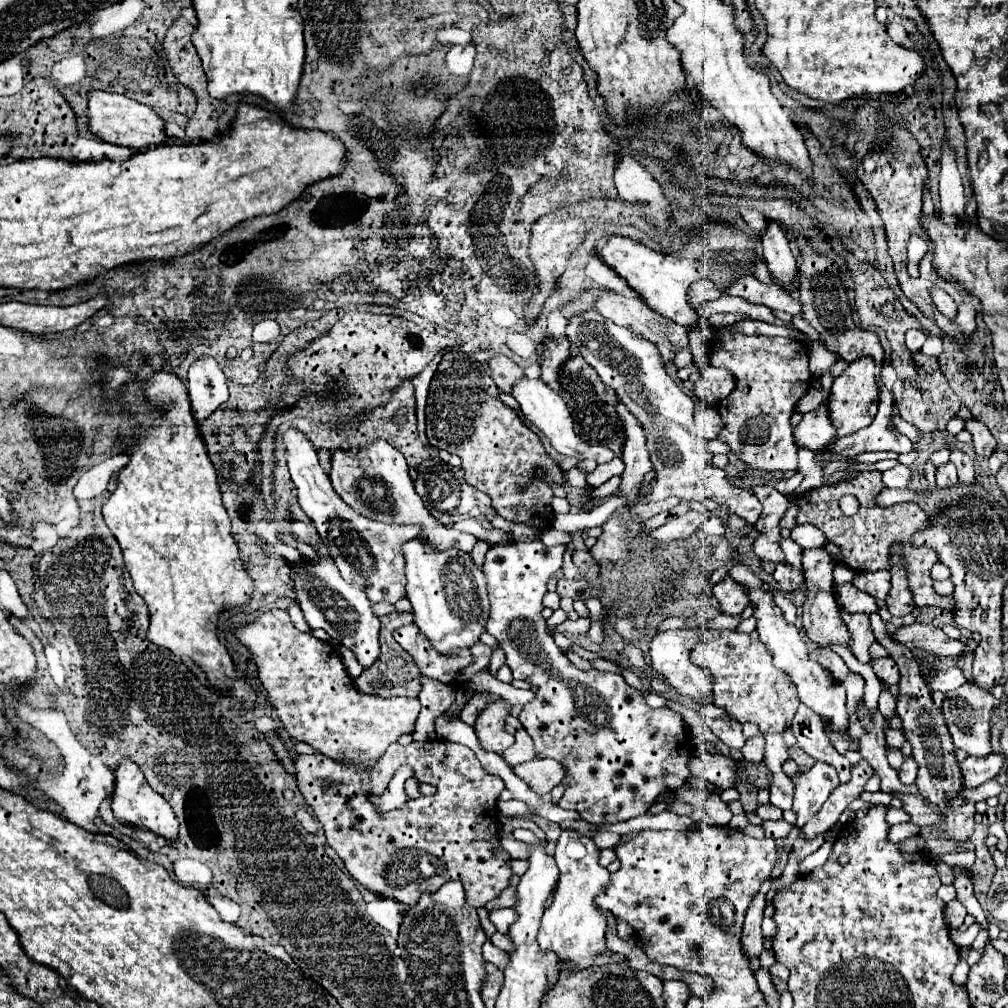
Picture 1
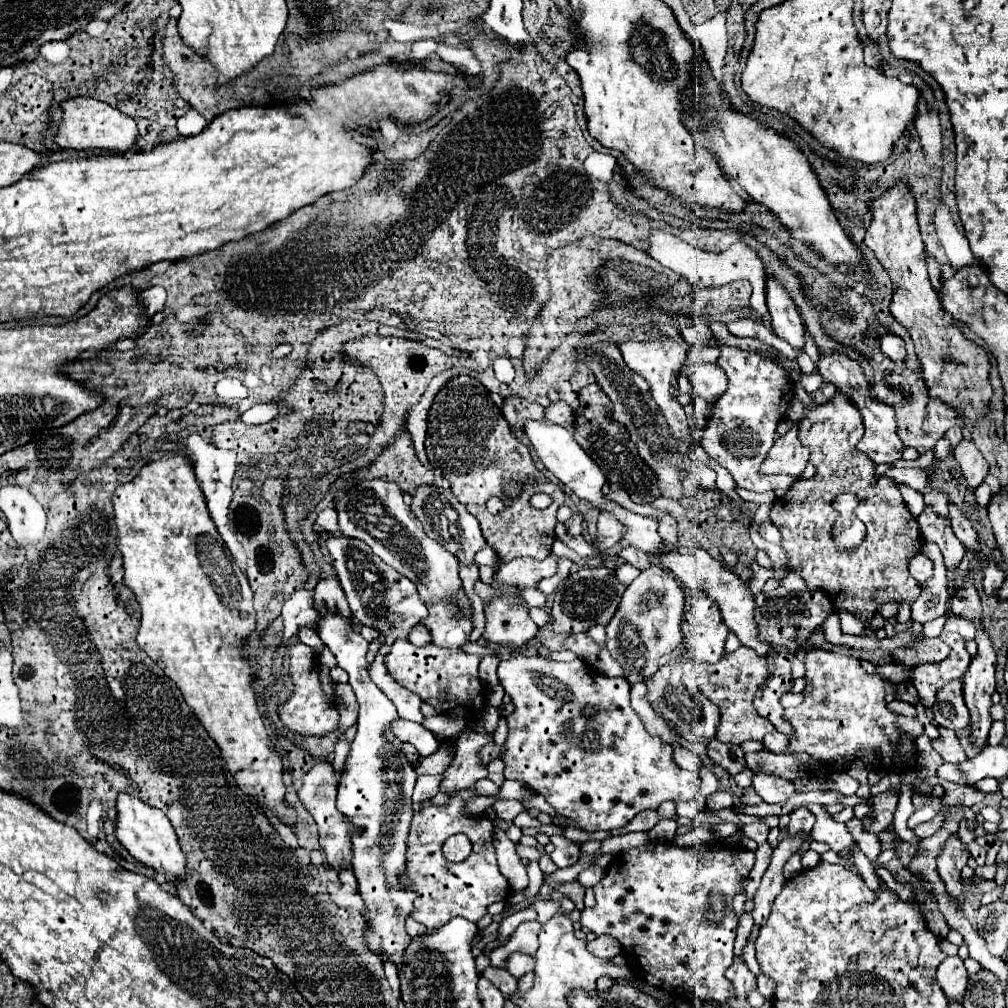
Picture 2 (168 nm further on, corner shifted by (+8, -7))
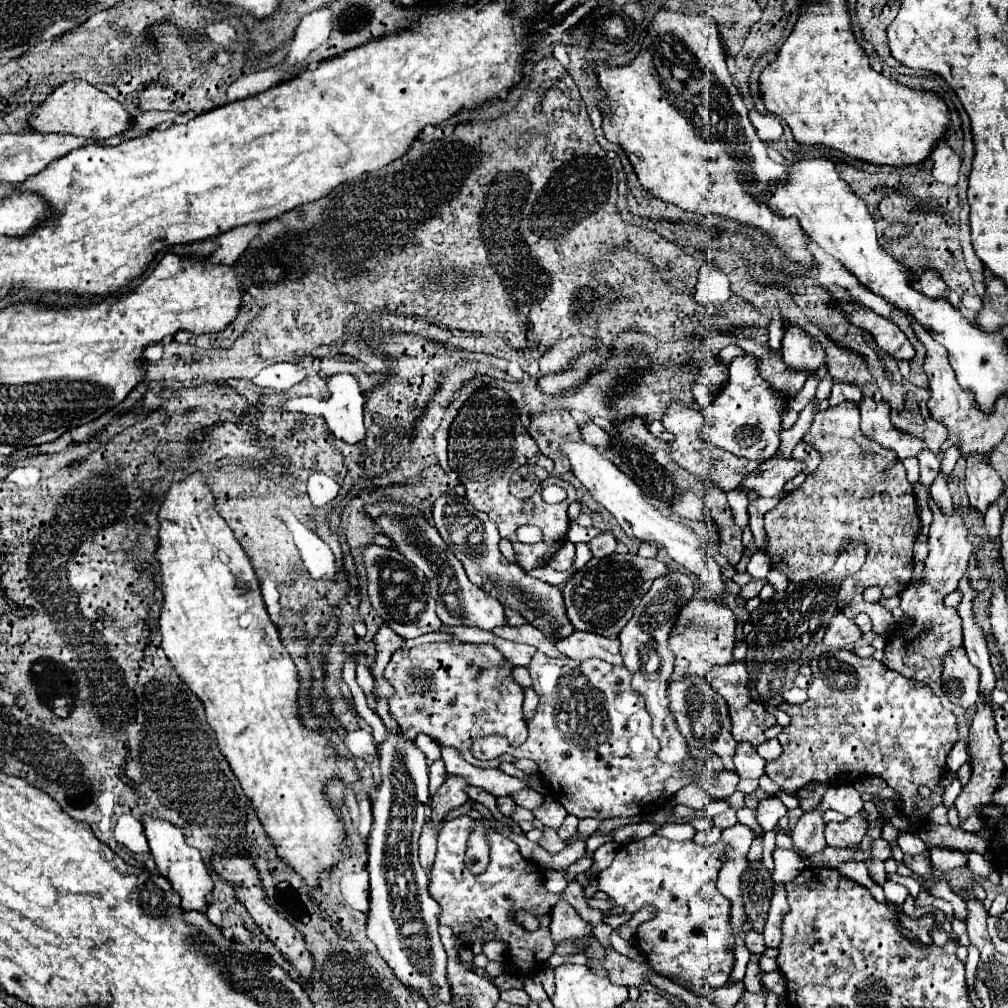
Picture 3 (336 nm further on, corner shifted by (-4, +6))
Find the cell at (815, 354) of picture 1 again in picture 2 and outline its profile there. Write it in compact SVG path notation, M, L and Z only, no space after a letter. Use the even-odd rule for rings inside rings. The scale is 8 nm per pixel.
M813 373L813 375L801 375L801 379L799 379L799 385L801 385L807 393L817 391L817 389L821 387L821 383L823 383L823 379L821 379L819 373Z

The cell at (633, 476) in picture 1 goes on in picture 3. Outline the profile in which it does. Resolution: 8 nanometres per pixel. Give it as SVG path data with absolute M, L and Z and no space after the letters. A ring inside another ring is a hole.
M605 530L601 532L599 536L595 536L591 542L591 552L595 558L603 558L603 556L609 556L615 552L615 546L617 546L617 540L615 540L615 534L611 530Z

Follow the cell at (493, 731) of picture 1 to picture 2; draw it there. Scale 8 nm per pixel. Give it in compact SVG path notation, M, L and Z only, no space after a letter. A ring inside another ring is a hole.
M475 725L457 737L455 743L455 757L447 771L443 773L441 791L453 795L453 791L473 789L479 779L487 777L487 767L481 765L477 751L491 741L491 735L481 727Z

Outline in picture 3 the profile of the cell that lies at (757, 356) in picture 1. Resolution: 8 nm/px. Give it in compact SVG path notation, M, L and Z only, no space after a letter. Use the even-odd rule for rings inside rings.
M743 354L731 362L727 386L705 410L703 438L747 460L763 462L771 458L781 444L781 412L787 408L787 398L761 376L759 368L761 362L755 354Z

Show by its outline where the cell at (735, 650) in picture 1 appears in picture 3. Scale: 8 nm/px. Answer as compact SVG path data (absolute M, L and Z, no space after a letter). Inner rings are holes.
M729 662L725 666L715 666L711 670L711 674L707 676L709 682L713 684L715 692L721 694L727 704L729 704L729 716L731 716L731 734L737 742L753 742L753 746L765 742L765 730L769 726L775 726L777 720L773 714L767 714L765 706L761 702L755 702L751 696L749 696L749 688L747 688L747 666L745 662Z

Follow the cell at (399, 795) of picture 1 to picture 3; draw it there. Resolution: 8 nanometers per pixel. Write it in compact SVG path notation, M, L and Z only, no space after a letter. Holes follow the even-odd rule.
M387 730L387 738L379 744L379 770L381 770L381 784L375 788L375 800L371 802L373 812L373 826L369 832L369 876L371 876L371 902L367 914L367 936L375 942L381 958L389 964L393 974L409 986L411 990L423 994L433 1006L433 990L439 1002L449 1002L451 988L447 982L447 954L437 934L437 916L439 904L427 892L427 874L419 862L417 854L417 840L421 834L423 824L429 816L429 770L425 754L415 746L405 732L393 734Z

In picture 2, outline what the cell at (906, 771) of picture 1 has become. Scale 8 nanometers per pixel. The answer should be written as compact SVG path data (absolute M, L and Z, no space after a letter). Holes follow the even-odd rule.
M897 791L875 795L867 813L873 819L873 823L869 827L863 827L863 831L869 831L869 833L885 831L893 823L893 811L897 807L897 799L899 799Z

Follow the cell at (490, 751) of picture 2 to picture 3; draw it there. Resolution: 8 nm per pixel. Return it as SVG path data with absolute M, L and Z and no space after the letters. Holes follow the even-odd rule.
M433 642L433 644L421 644L409 650L397 650L393 652L387 668L385 678L395 686L397 694L389 700L389 710L395 722L409 734L409 738L415 738L419 732L431 736L439 744L453 746L461 752L463 758L467 758L469 764L479 768L497 768L503 760L513 762L515 758L511 754L501 754L493 760L477 760L471 754L471 746L477 738L485 736L503 736L509 740L511 746L521 746L527 738L527 726L523 720L523 688L511 678L513 664L507 662L501 652L491 644L453 644L453 642Z

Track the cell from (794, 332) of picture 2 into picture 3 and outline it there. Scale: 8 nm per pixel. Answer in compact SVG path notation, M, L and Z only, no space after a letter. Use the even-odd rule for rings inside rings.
M797 324L785 326L781 352L791 368L805 368L807 372L813 372L825 364L825 350L821 342L817 342L817 338Z

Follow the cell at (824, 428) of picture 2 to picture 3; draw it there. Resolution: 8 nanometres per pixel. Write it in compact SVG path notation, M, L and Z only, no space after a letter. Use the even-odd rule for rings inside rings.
M841 402L837 406L829 406L817 412L811 430L803 436L803 442L807 442L809 446L821 452L821 464L817 466L815 472L807 474L805 482L797 490L781 498L775 510L765 514L765 532L767 532L765 552L769 554L771 568L781 570L789 580L795 582L807 580L805 576L819 576L821 572L829 572L829 566L837 558L841 540L845 536L855 536L857 540L863 540L863 544L867 546L867 560L855 576L843 580L839 588L837 604L847 618L855 618L859 612L867 614L873 622L875 634L893 632L895 630L893 614L881 604L863 602L861 590L865 586L879 586L883 590L883 596L897 596L911 584L913 544L921 532L921 520L919 520L919 506L913 494L913 486L905 476L905 466L897 458L897 454L893 454L893 450L879 446L861 432L859 410L853 402Z

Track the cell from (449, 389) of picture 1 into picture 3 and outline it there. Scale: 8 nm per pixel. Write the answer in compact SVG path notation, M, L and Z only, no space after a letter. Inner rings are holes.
M483 384L483 392L473 392L469 396L469 400L463 404L451 424L447 454L449 466L459 474L459 480L467 490L467 500L489 514L489 518L497 524L501 538L507 538L513 544L519 564L525 570L545 566L567 538L567 506L575 500L575 488L557 476L549 476L547 484L559 484L569 492L567 498L555 506L545 504L539 492L537 502L519 500L509 492L509 478L521 464L539 464L551 474L553 462L539 452L535 440L529 436L527 428L519 420L519 412L513 400L503 388ZM523 524L539 526L543 530L543 540L539 544L521 544L515 536L515 530Z

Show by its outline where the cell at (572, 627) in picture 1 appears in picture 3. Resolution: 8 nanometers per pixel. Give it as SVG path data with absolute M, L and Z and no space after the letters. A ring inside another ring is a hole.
M575 630L573 634L557 642L557 650L567 658L577 658L577 660L601 658L611 664L621 664L617 638L605 638L593 632Z

